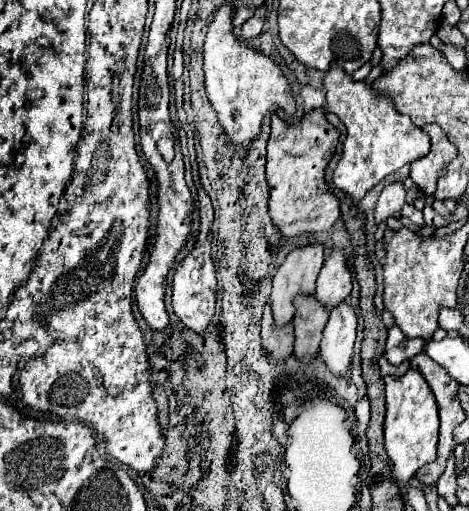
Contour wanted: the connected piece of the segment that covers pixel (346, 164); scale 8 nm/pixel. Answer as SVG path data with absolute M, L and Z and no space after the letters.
M337 63L325 75L327 89L327 109L335 113L347 129L347 139L343 145L341 161L335 167L333 183L341 189L353 205L357 205L367 191L371 191L377 183L381 183L389 173L395 173L407 163L413 163L429 153L429 135L411 123L407 115L395 111L389 99L371 91L363 81L353 81Z

